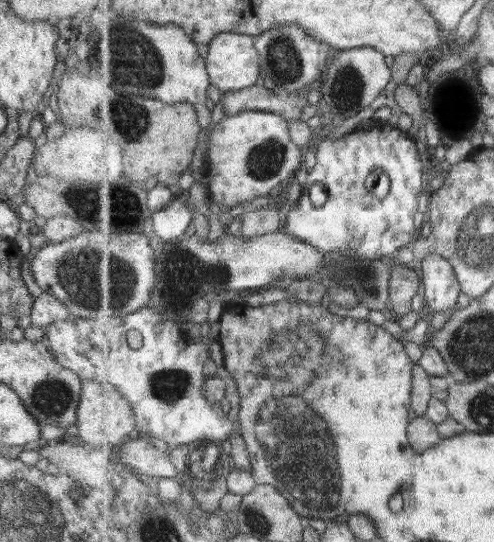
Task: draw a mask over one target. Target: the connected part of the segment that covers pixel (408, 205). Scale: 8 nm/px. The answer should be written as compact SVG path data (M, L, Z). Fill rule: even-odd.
M373 124L367 129L358 131L332 140L324 139L318 146L317 164L308 175L308 181L303 190L303 196L290 211L290 232L300 236L302 242L312 244L323 250L324 254L334 250L347 250L350 255L357 255L360 259L383 259L396 257L400 249L409 247L421 233L416 224L416 214L421 212L420 198L428 191L426 188L426 170L432 169L425 155L420 155L420 148L416 139L412 140L408 131L397 128L379 128ZM382 174L387 174L391 180L391 189L383 198L374 194L374 184ZM322 182L326 184L329 198L323 206L316 206L310 196L312 184Z

